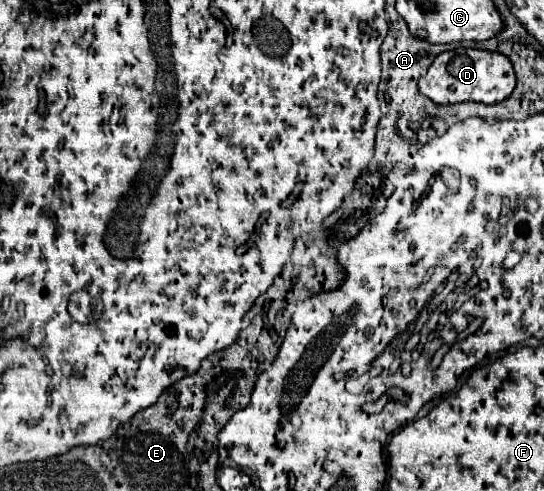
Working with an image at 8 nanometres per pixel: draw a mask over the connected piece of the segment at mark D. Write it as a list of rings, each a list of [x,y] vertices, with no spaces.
[[[456,48],[438,54],[432,66],[428,68],[426,76],[422,76],[418,82],[420,92],[436,104],[458,104],[466,100],[482,104],[498,104],[512,94],[514,84],[516,84],[514,68],[504,54],[476,48]]]

